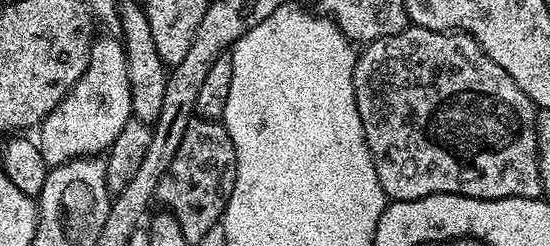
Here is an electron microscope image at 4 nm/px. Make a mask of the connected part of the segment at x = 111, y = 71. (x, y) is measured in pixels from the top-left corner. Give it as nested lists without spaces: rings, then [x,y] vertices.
[[[103,34],[91,42],[85,74],[81,74],[69,94],[65,94],[61,103],[39,125],[37,143],[48,166],[64,164],[78,156],[96,156],[106,153],[113,138],[121,134],[125,122],[132,118],[127,51],[114,35]]]

